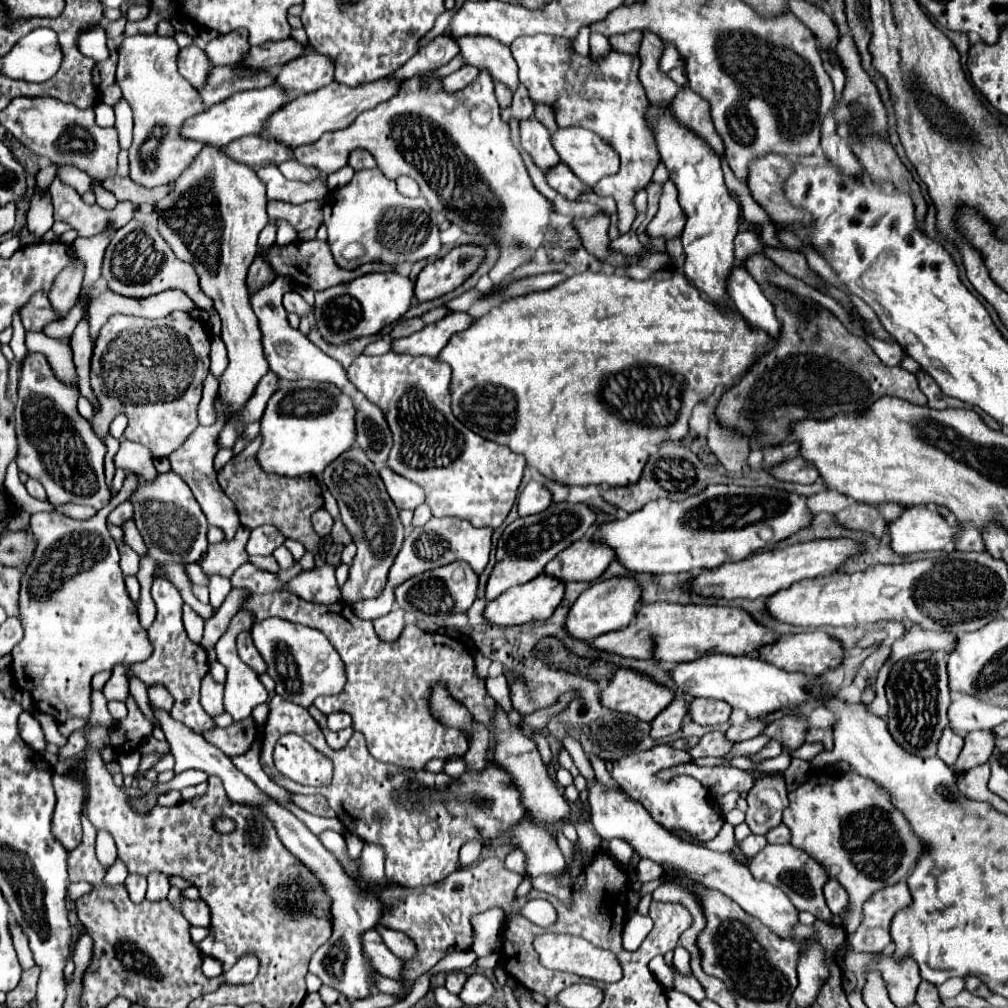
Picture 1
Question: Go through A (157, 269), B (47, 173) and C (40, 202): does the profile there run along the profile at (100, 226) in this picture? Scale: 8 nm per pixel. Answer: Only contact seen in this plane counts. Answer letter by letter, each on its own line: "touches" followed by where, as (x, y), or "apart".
A: touches (126, 223)
B: touches (50, 183)
C: touches (51, 198)

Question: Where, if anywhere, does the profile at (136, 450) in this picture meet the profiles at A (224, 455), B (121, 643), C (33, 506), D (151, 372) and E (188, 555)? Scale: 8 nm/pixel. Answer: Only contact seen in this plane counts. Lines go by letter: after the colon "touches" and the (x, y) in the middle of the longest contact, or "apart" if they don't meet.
A: apart
B: touches (133, 472)
C: apart
D: touches (141, 444)
E: touches (148, 479)

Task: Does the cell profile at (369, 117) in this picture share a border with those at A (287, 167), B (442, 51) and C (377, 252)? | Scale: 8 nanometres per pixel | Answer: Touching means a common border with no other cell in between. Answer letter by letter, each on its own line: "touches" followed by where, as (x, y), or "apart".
A: touches (308, 165)
B: touches (412, 76)
C: touches (428, 204)

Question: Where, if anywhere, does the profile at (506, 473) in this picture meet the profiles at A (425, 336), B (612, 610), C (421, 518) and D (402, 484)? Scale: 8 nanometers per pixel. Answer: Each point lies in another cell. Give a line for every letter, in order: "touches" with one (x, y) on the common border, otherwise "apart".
A: touches (413, 355)
B: apart
C: touches (429, 508)
D: touches (408, 479)

